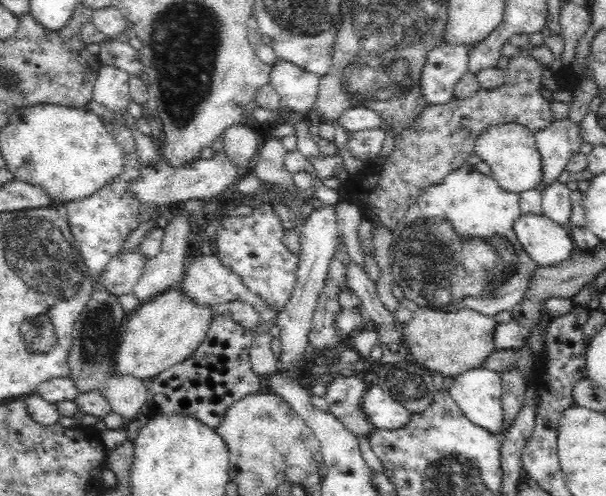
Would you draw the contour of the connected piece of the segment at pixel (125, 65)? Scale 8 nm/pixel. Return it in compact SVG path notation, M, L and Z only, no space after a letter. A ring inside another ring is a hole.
M118 38L107 39L99 43L100 51L97 56L101 65L111 65L126 70L130 75L136 76L144 71L141 64L140 53L134 50L129 43L122 43Z

